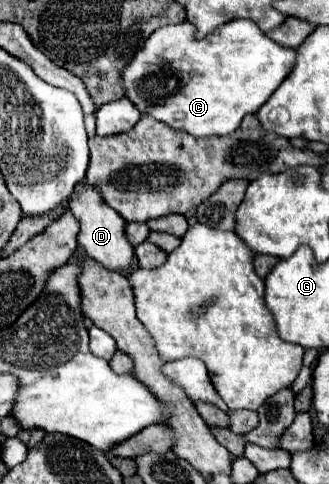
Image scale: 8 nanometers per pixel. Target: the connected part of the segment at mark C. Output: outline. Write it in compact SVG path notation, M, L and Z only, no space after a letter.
M250 19L230 21L204 39L196 39L194 25L184 21L178 25L156 29L156 33L148 37L144 47L128 63L122 79L126 97L142 111L142 115L152 115L158 121L164 121L176 129L184 129L194 137L222 137L234 133L240 127L244 115L256 113L264 105L264 101L268 101L278 85L292 73L294 61L296 49L278 45Z

